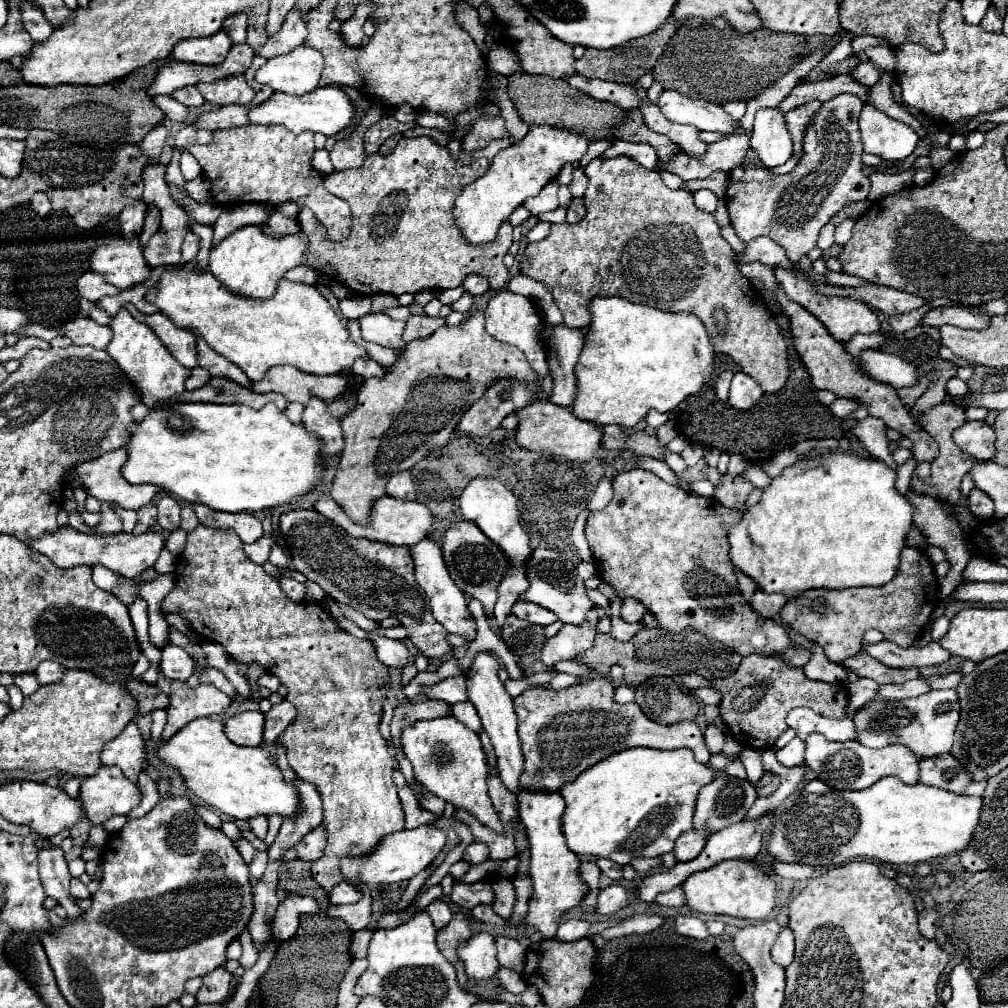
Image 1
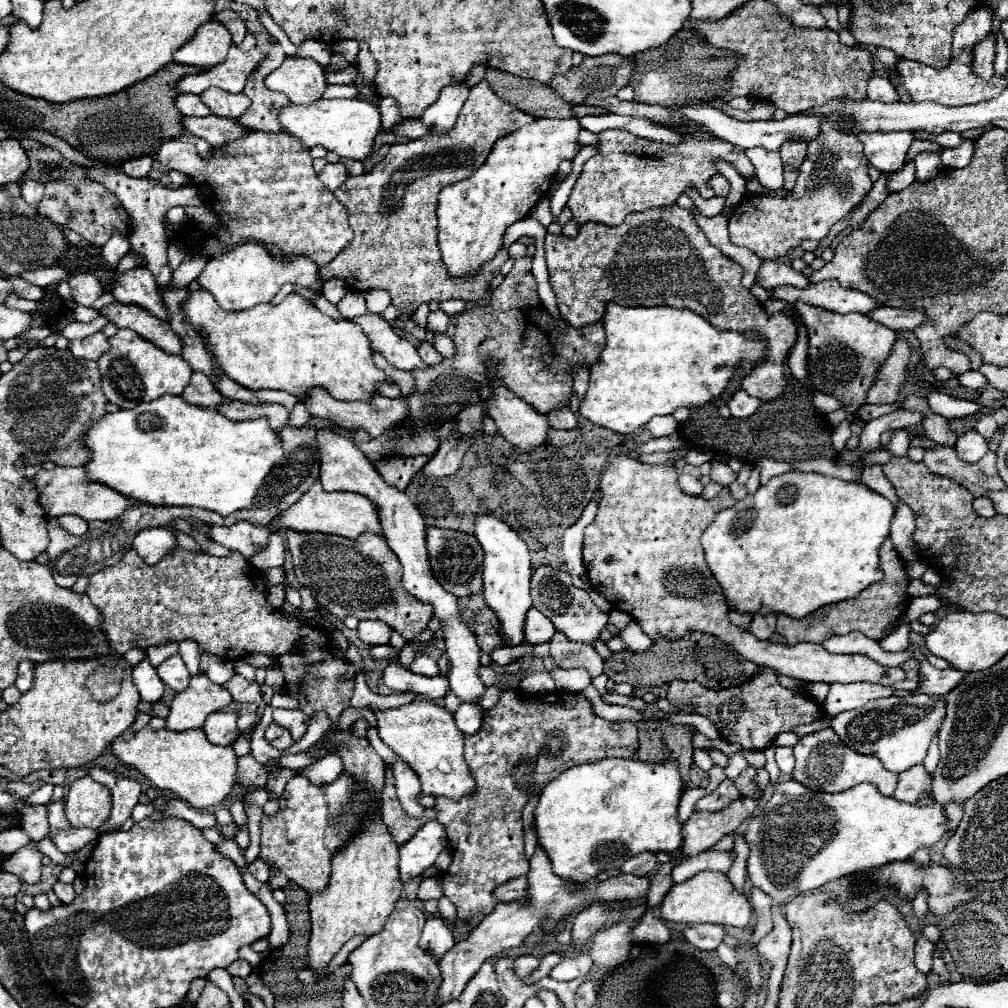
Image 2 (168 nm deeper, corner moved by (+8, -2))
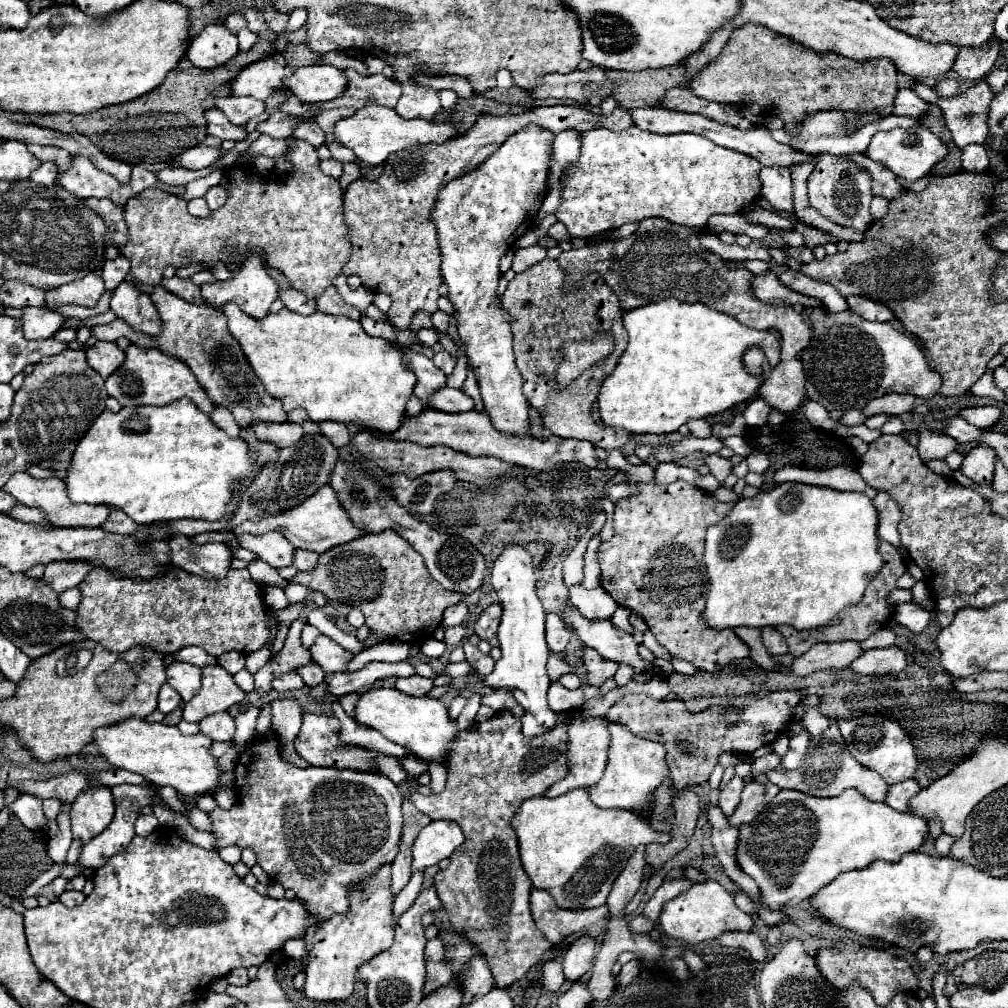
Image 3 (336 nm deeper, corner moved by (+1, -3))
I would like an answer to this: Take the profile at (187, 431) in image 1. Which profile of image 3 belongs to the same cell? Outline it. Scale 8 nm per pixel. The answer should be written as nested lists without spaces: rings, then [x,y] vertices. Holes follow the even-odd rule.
[[[180,399],[176,403],[164,405],[164,407],[122,407],[118,413],[112,411],[104,411],[94,423],[92,427],[86,431],[86,435],[80,439],[70,467],[66,471],[66,487],[68,487],[68,497],[72,503],[94,503],[94,505],[110,505],[114,509],[124,511],[132,521],[136,523],[154,523],[154,521],[176,521],[176,519],[204,519],[204,521],[218,521],[226,515],[228,503],[232,499],[232,491],[234,485],[238,481],[242,481],[244,477],[250,477],[256,473],[256,451],[248,451],[248,445],[242,439],[230,439],[228,435],[224,435],[224,431],[220,431],[218,427],[214,427],[212,419],[208,415],[204,415],[190,399]]]

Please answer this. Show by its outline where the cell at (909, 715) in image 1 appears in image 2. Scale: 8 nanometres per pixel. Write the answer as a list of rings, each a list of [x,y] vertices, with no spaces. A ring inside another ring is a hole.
[[[915,694],[915,696],[889,696],[869,700],[865,706],[841,712],[833,718],[831,728],[837,736],[859,754],[875,754],[887,770],[897,774],[921,764],[927,756],[933,736],[941,730],[945,720],[945,702],[941,696]]]

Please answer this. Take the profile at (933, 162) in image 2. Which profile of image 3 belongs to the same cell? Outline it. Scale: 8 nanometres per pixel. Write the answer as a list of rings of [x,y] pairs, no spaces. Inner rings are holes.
[[[918,81],[915,82],[913,90],[919,97],[922,97],[922,99],[929,103],[938,105],[938,107],[944,111],[944,115],[946,115],[946,127],[950,129],[952,139],[954,139],[954,143],[956,143],[960,149],[964,149],[968,143],[980,143],[980,145],[986,143],[986,139],[988,139],[989,136],[987,118],[990,103],[994,98],[986,81],[980,81],[980,83],[976,83],[976,87],[966,89],[962,95],[950,98],[939,98],[933,90]]]

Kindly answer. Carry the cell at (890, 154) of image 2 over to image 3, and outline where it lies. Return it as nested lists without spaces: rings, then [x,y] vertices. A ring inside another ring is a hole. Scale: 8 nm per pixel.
[[[916,127],[916,129],[892,129],[886,133],[876,133],[868,145],[866,155],[872,161],[882,163],[886,169],[890,169],[894,175],[904,177],[906,181],[916,181],[924,175],[930,173],[930,169],[940,163],[946,155],[948,155],[948,147],[944,145],[944,141],[934,135],[930,129],[926,127]]]

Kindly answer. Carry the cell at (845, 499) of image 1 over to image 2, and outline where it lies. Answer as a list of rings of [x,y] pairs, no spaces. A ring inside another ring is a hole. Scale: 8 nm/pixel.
[[[787,472],[771,478],[753,496],[721,510],[715,522],[703,532],[705,560],[723,586],[729,606],[739,612],[785,612],[803,618],[813,610],[853,598],[869,584],[883,578],[879,548],[889,536],[895,506],[861,482],[821,476],[815,472]]]

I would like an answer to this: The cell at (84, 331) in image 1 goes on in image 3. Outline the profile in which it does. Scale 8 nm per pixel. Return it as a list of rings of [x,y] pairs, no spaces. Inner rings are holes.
[[[98,341],[86,351],[86,361],[88,365],[102,375],[102,379],[108,379],[122,363],[126,355],[122,349],[118,349],[116,343],[108,341]]]

